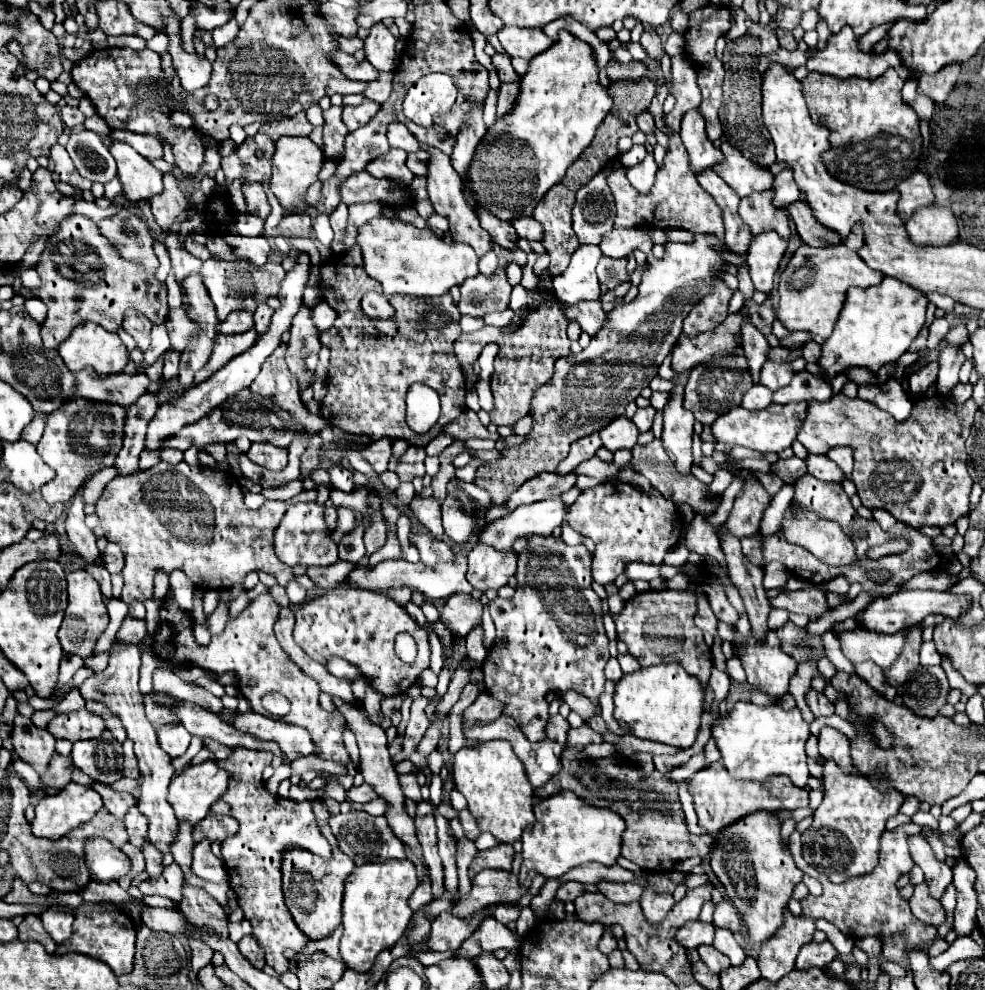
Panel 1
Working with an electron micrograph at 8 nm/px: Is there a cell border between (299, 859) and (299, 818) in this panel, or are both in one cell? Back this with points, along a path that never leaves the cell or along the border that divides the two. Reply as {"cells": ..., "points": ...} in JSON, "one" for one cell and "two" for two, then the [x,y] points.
{"cells":"two","points":[[290,913],[282,890],[282,852],[287,847],[293,845],[299,849],[309,850],[322,858],[330,859],[331,846],[328,840]]}

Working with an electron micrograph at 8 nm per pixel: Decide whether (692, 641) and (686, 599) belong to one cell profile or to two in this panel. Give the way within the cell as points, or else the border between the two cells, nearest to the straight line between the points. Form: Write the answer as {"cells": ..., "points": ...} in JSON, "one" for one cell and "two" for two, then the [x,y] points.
{"cells":"one","points":[[683,620]]}

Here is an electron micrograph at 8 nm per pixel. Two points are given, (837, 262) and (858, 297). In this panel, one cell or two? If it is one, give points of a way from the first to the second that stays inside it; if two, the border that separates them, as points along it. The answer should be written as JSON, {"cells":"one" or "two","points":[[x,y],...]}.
{"cells":"two","points":[[839,317],[839,313],[842,312],[844,302],[846,301],[847,291],[851,287],[859,286],[867,288],[879,284],[881,282]]}

